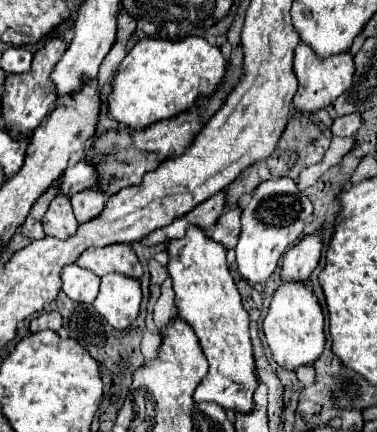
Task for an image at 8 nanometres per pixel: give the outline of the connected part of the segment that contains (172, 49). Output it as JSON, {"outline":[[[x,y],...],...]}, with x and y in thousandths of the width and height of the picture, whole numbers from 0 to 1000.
{"outline":[[[504,83],[504,88],[477,93],[477,97],[377,88],[334,125],[334,134],[324,139],[324,148],[318,148],[318,157],[297,185],[297,213],[286,222],[286,269],[297,278],[308,278],[313,287],[334,292],[340,301],[382,301],[408,282],[446,278],[446,273],[467,269],[472,259],[504,255],[520,241],[520,227],[531,218],[562,222],[594,181],[594,162],[599,162],[599,139],[594,139],[584,111],[552,102],[531,83]]]}

